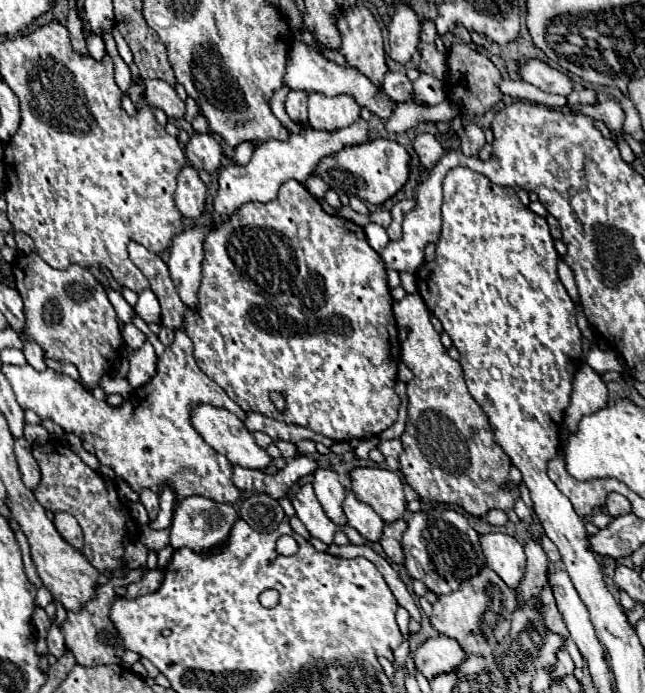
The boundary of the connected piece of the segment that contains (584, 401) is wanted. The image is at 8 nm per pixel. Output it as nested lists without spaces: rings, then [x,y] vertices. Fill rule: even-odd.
[[[583,364],[573,380],[571,404],[565,412],[563,430],[573,432],[583,416],[595,414],[605,406],[607,406],[607,386],[591,366]]]

